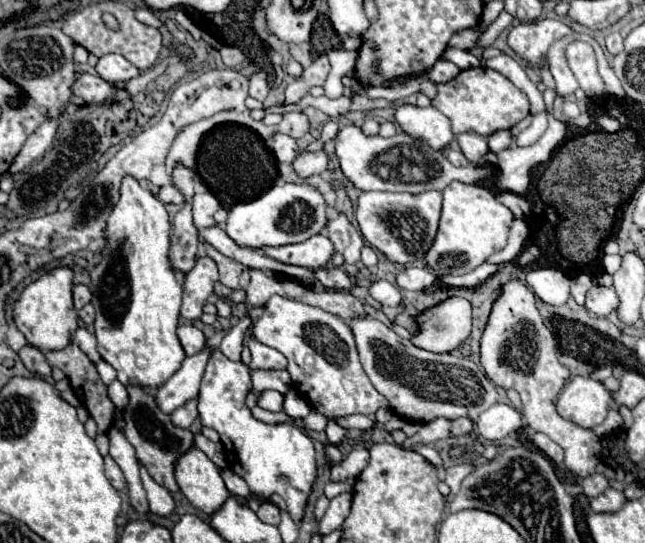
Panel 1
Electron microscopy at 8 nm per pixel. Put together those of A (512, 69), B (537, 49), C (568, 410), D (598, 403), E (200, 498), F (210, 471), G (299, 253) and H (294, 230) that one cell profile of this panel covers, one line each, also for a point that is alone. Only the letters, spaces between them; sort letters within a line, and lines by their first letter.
A
B
C D
E F
G
H

